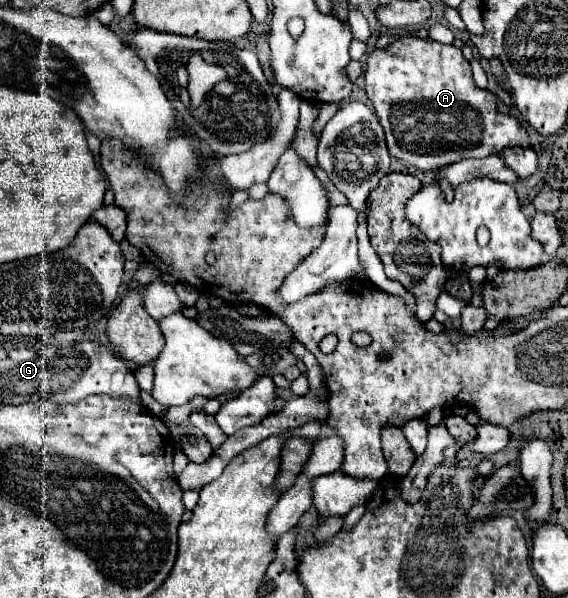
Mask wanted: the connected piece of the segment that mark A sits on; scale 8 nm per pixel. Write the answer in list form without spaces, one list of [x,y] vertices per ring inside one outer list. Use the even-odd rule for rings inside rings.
[[[401,37],[387,49],[375,49],[367,59],[365,91],[373,103],[385,131],[389,155],[405,161],[421,171],[439,171],[467,157],[487,157],[507,147],[531,147],[527,129],[511,115],[497,109],[499,97],[487,89],[479,89],[471,75],[471,65],[455,45],[435,43],[433,39]]]

